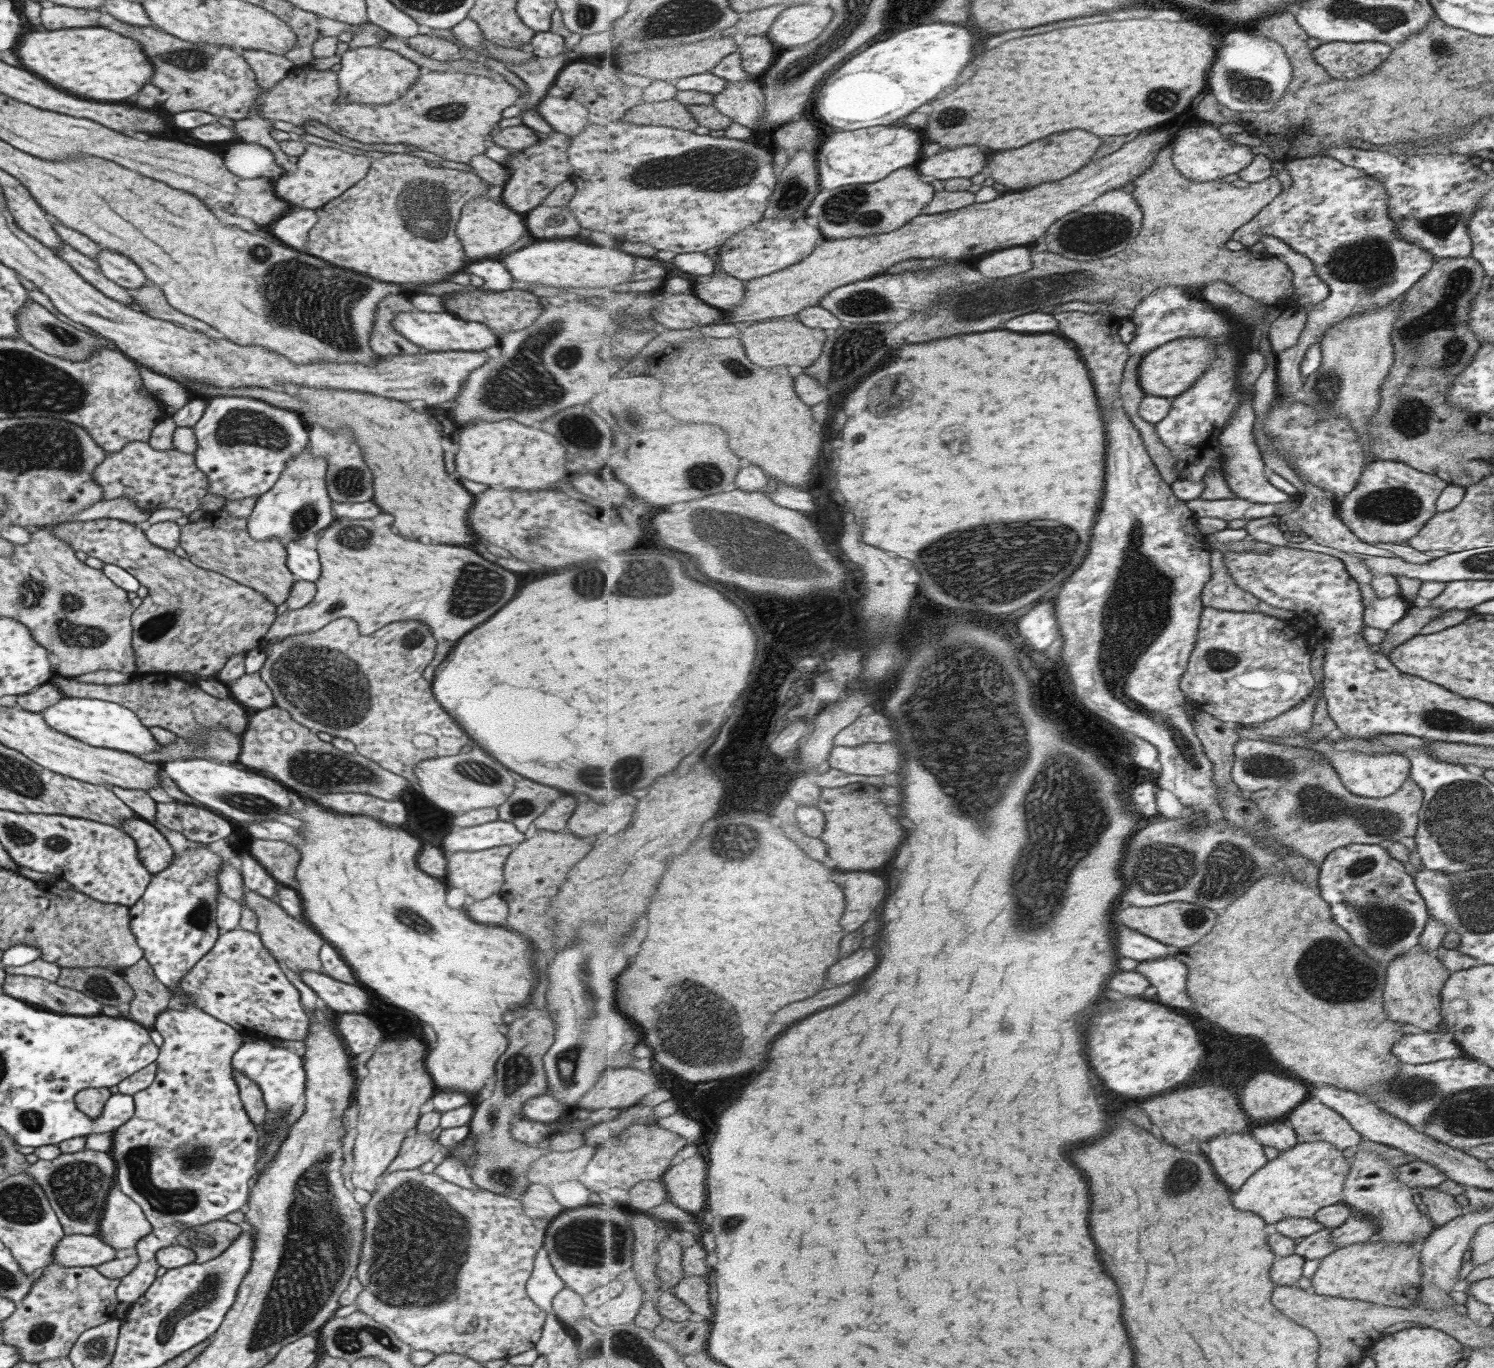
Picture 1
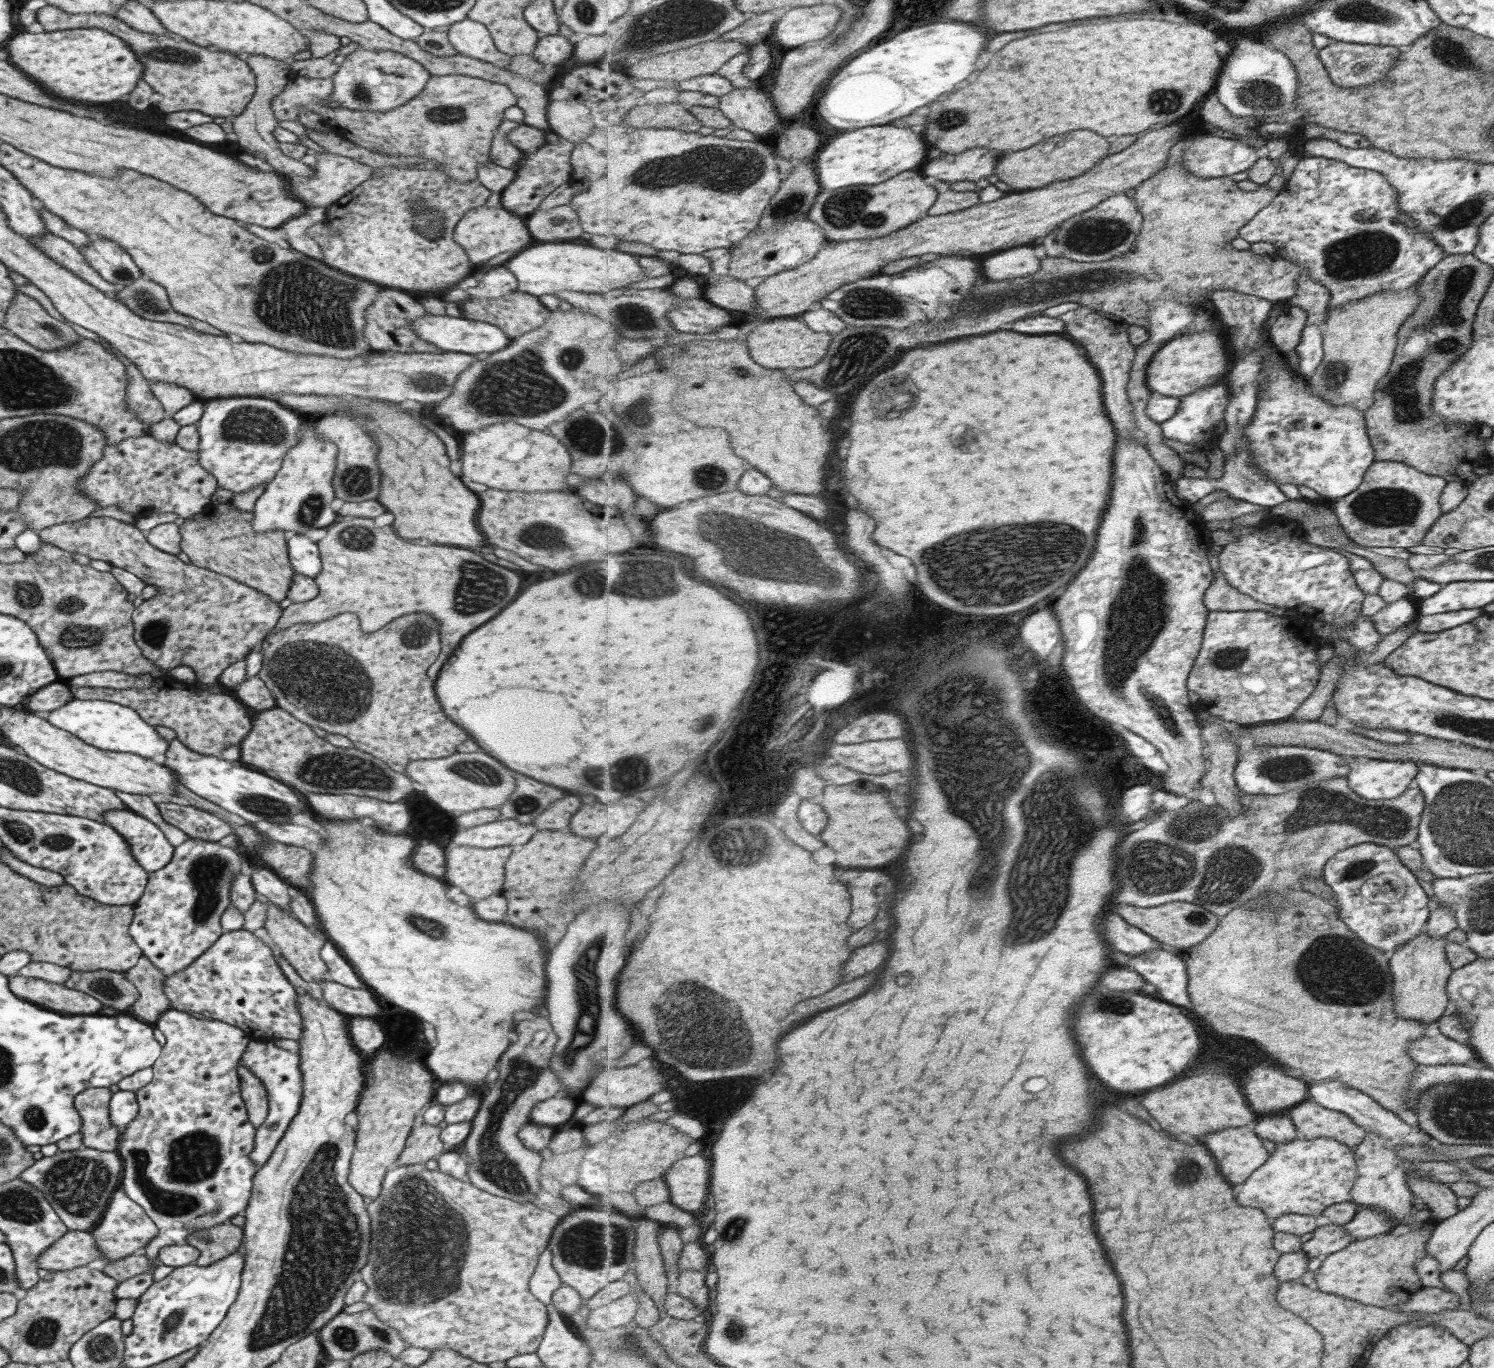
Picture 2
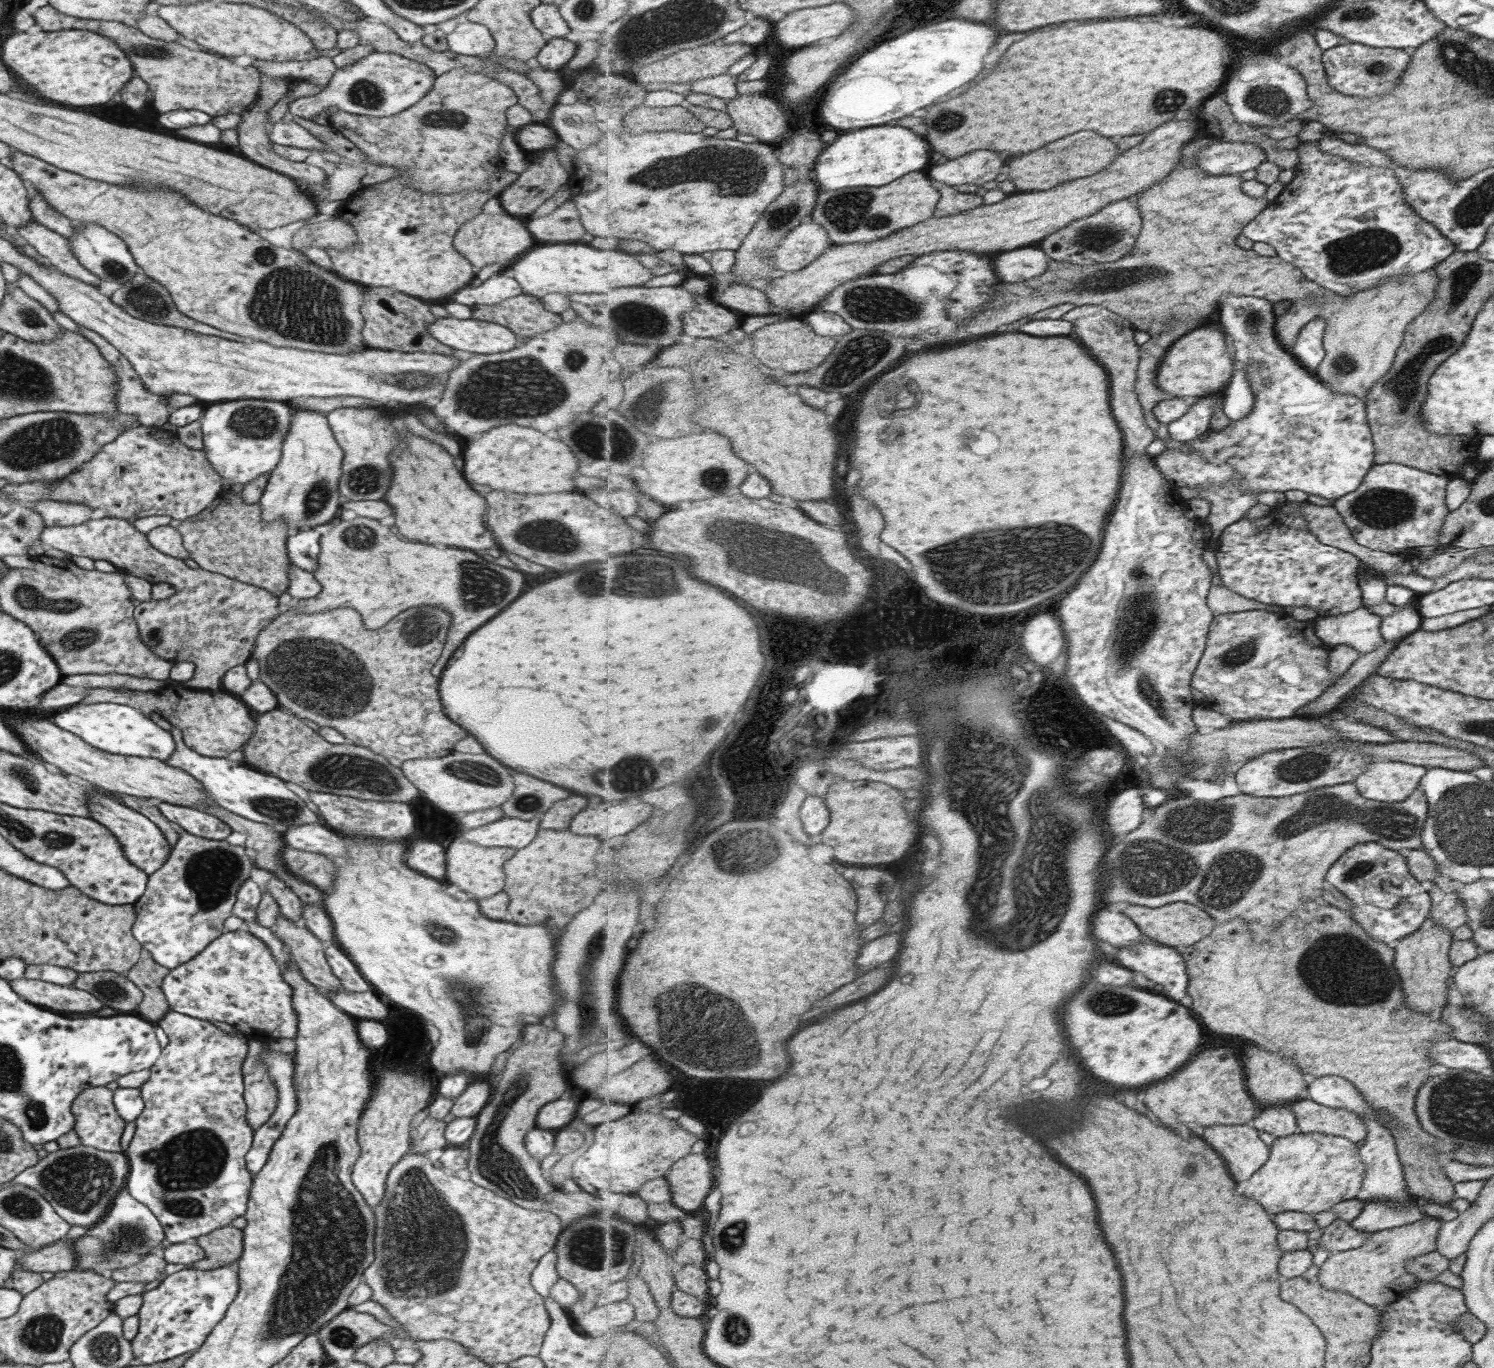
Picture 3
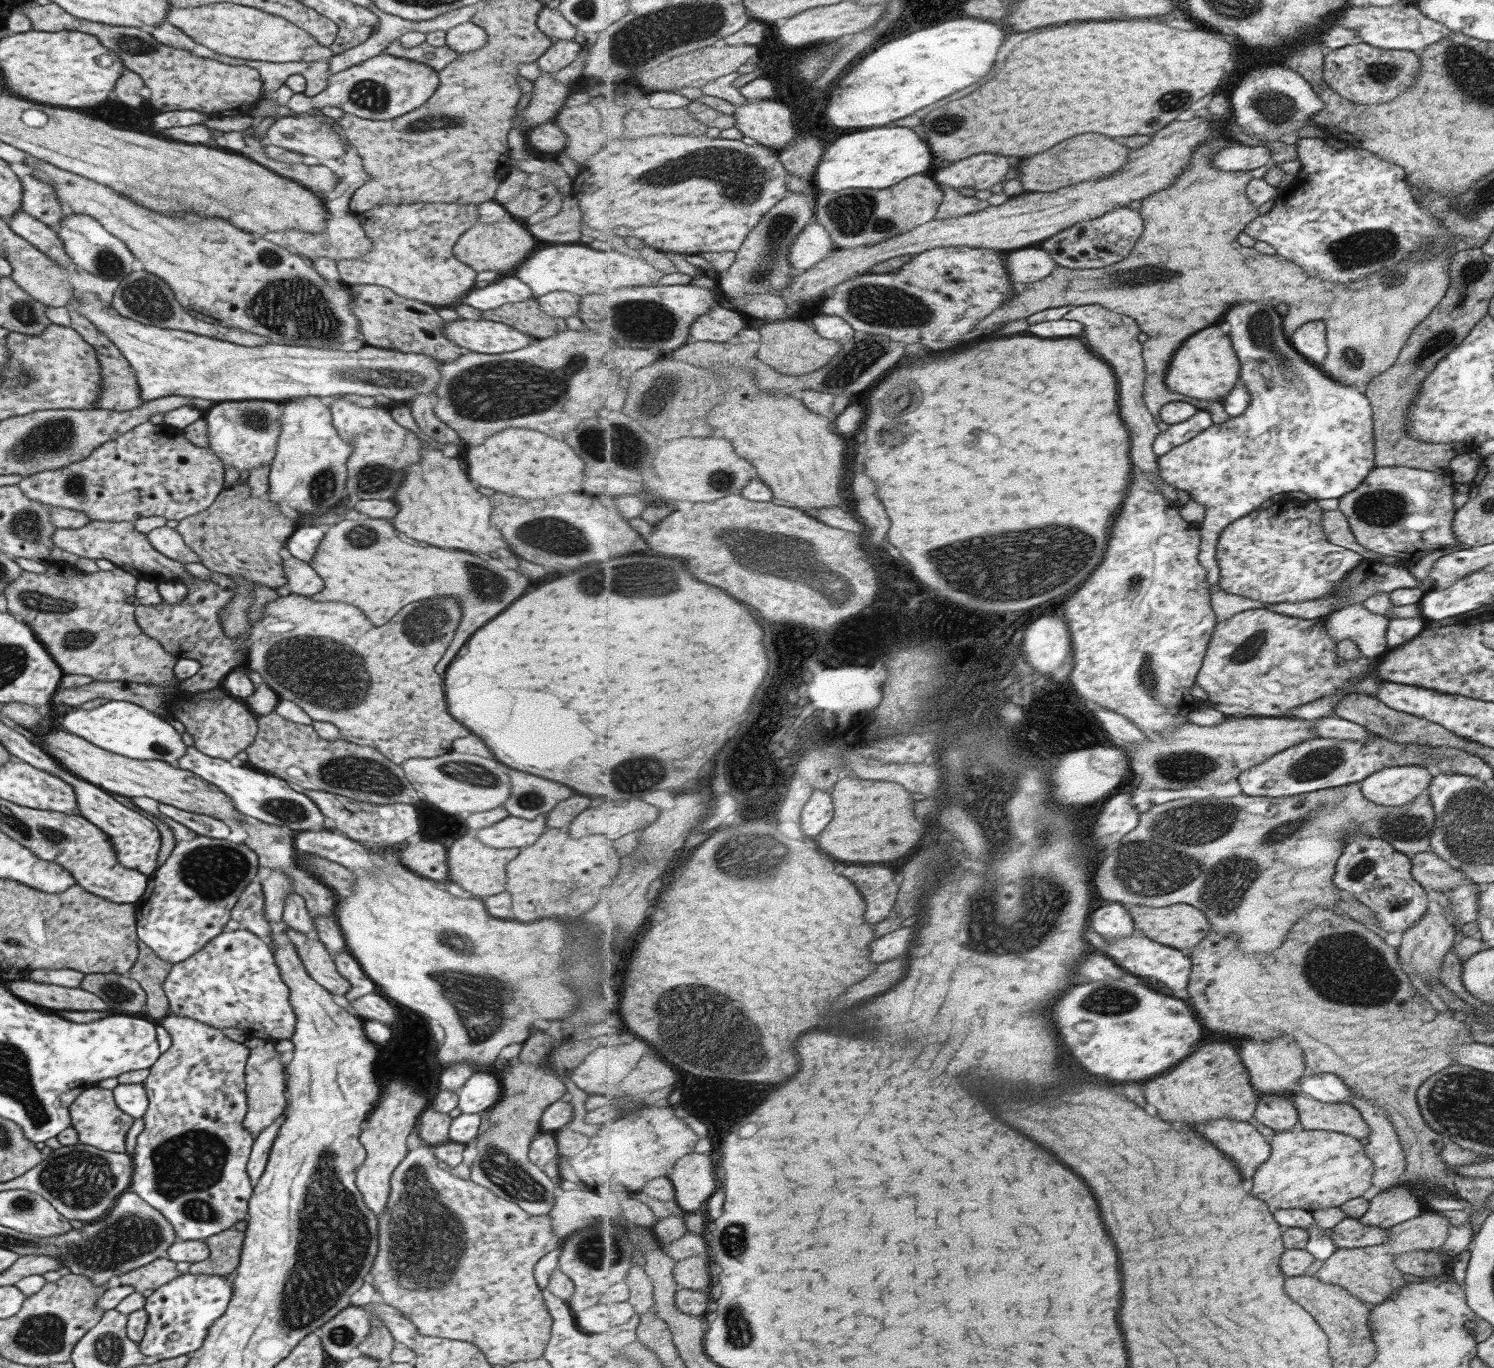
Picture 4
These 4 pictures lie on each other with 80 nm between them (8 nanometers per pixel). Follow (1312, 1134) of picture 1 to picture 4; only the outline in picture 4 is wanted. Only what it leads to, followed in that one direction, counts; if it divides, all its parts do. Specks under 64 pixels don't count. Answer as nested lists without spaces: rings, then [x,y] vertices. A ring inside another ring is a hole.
[[[1292,1096],[1290,1099],[1296,1108],[1300,1128],[1338,1132],[1356,1139],[1370,1134],[1369,1125],[1350,1103],[1324,1103],[1309,1096]]]

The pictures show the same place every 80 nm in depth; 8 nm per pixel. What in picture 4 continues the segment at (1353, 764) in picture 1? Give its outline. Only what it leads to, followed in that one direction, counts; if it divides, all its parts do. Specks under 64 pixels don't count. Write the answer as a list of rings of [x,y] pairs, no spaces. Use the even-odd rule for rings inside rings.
[[[1390,766],[1359,782],[1363,797],[1377,806],[1404,806],[1427,791],[1433,777],[1425,767]]]

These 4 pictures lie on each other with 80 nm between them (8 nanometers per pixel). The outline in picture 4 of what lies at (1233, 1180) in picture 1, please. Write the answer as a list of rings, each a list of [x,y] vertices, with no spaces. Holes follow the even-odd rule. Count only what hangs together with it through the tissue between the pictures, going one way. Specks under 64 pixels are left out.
[[[1211,1120],[1205,1124],[1205,1136],[1217,1148],[1223,1148],[1243,1168],[1247,1178],[1253,1178],[1255,1170],[1269,1158],[1269,1140],[1250,1121]]]

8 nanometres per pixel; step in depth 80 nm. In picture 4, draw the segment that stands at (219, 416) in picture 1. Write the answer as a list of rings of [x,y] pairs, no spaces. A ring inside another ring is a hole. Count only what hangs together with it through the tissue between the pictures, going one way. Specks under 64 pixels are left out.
[[[268,400],[215,402],[203,412],[207,425],[209,447],[222,462],[224,470],[233,466],[239,472],[267,465],[276,453],[275,441],[279,434],[281,403]]]

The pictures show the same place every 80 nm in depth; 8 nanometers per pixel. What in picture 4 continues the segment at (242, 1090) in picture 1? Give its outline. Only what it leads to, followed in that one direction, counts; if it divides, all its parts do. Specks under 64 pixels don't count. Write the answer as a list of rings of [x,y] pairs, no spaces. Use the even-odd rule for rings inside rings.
[[[248,1036],[243,1042],[248,1048],[248,1057],[244,1066],[244,1091],[246,1094],[246,1113],[242,1127],[252,1136],[273,1124],[282,1115],[286,1107],[284,1092],[284,1067],[279,1061],[279,1053],[273,1049],[274,1041],[266,1041],[256,1036]]]

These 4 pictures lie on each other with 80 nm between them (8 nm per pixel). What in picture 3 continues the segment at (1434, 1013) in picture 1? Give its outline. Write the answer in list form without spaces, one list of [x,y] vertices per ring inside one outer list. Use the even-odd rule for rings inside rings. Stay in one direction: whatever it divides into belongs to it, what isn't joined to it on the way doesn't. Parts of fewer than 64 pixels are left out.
[[[1428,921],[1423,929],[1405,936],[1394,947],[1394,969],[1402,981],[1402,991],[1405,996],[1407,1008],[1416,1013],[1438,1012],[1445,1004],[1445,980],[1449,976],[1449,961],[1447,952],[1452,943],[1450,930]]]

